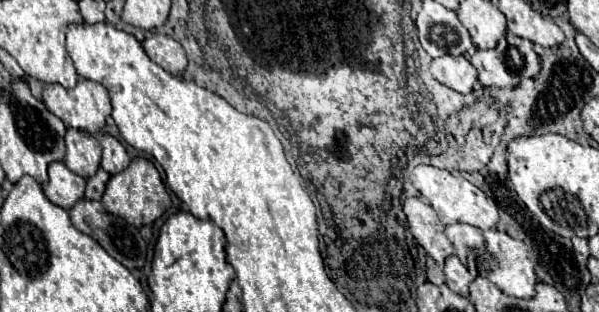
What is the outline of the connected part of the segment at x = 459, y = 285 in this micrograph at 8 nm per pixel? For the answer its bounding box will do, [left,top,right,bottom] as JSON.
[445,254,473,296]

